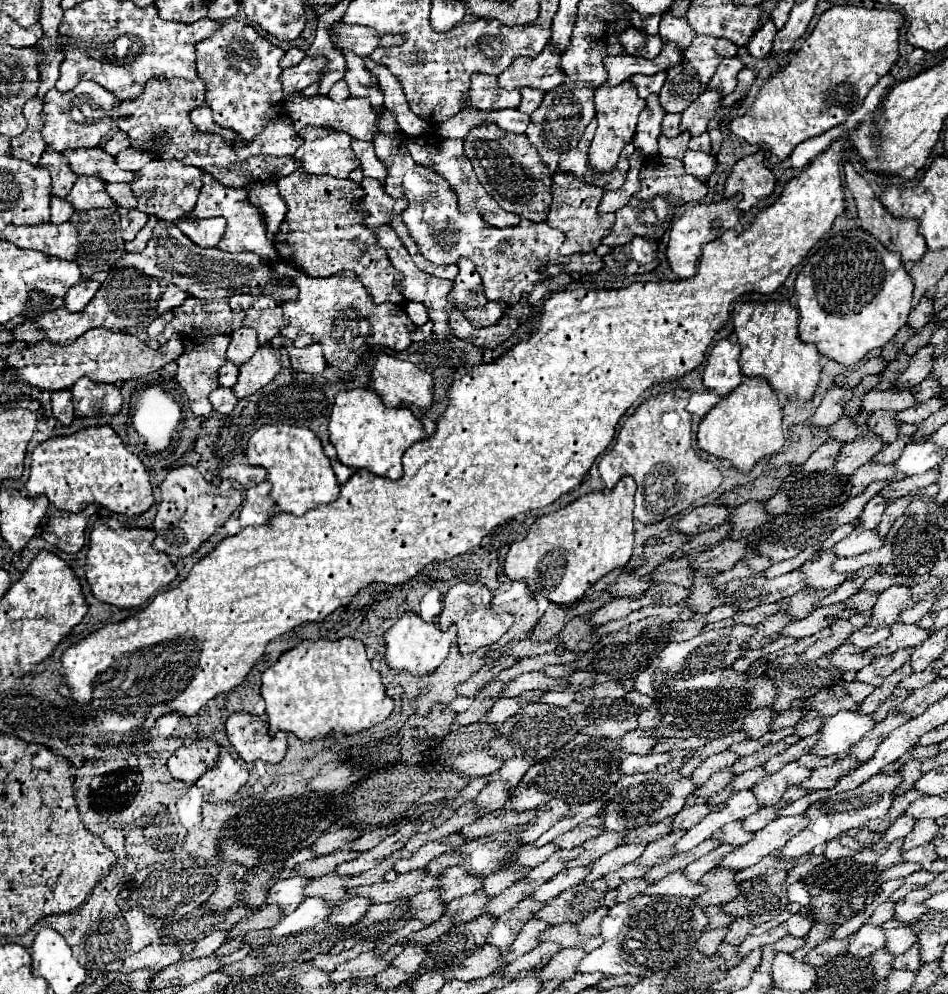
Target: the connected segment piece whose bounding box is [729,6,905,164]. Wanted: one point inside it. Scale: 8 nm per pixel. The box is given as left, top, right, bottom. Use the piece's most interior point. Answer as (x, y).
(851, 49)

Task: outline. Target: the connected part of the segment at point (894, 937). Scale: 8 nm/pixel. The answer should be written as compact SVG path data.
M893 920L895 924L885 924L885 936L887 936L887 946L885 950L893 954L903 954L907 952L913 944L917 944L917 934L911 930L909 924L901 920Z

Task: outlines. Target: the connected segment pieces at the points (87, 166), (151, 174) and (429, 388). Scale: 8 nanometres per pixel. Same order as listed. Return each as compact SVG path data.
M69 148L63 152L63 156L77 176L99 176L103 182L133 182L133 174L125 174L125 170L121 170L117 162L113 162L113 156L105 154L105 150L101 148Z
M151 160L147 166L143 166L139 172L135 172L135 182L131 184L131 190L137 198L137 210L153 214L161 220L179 220L189 210L193 210L199 190L201 190L201 168L185 166L181 162L161 162L161 160Z
M389 354L377 356L371 388L381 396L381 400L385 400L385 406L391 406L391 408L397 408L397 406L411 408L411 406L415 406L419 410L429 410L433 406L433 376L419 370L411 362L403 362L399 358L389 356Z

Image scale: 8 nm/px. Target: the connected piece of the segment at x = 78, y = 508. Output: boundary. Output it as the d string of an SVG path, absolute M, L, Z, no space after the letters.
M111 426L85 428L77 434L63 436L63 438L55 436L55 438L49 438L47 442L39 444L31 454L31 472L29 472L29 480L27 480L25 488L27 488L29 498L47 496L49 502L57 510L65 510L65 512L83 512L89 504L97 504L115 514L139 516L139 514L147 512L155 502L149 474L147 474L143 462L123 446L121 438L115 434L115 430Z

